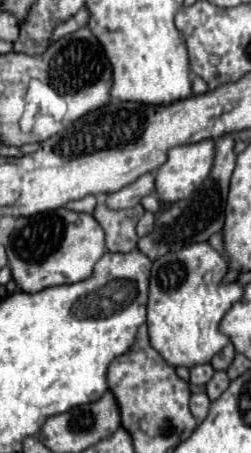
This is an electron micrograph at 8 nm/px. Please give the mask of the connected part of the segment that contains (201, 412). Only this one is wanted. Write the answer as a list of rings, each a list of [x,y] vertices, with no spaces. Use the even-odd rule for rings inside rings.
[[[197,392],[191,396],[191,414],[197,418],[197,422],[203,422],[209,412],[209,398],[205,392]]]

